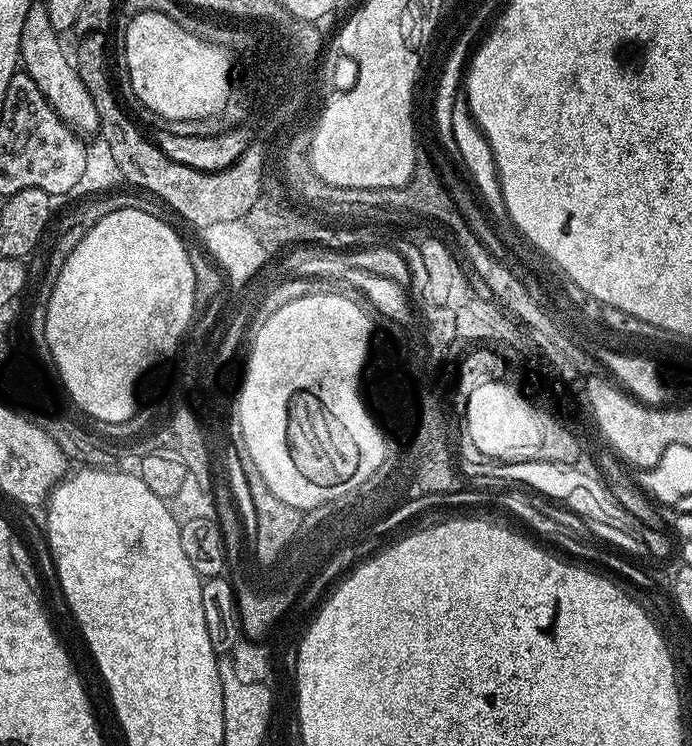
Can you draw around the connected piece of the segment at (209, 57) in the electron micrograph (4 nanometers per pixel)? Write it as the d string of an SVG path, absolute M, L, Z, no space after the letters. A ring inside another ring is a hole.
M153 12L140 13L127 21L128 29L124 32L124 60L128 63L128 80L132 83L133 97L137 101L148 100L145 109L150 113L154 108L164 111L160 118L164 121L167 116L199 116L201 121L208 122L212 118L206 110L220 108L222 90L224 89L224 68L233 59L229 49L215 46L211 48L210 42L202 41L188 34L178 26L177 21L164 20Z

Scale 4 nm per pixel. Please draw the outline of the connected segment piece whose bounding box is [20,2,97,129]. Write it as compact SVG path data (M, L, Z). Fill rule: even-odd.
M33 2L26 14L26 22L22 22L20 35L20 59L23 71L34 78L42 94L52 104L52 108L69 125L80 128L97 127L94 102L90 102L90 94L86 86L82 86L82 78L76 73L76 65L71 59L64 57L64 48L58 42L59 37L54 26L50 26L50 14L47 3Z

